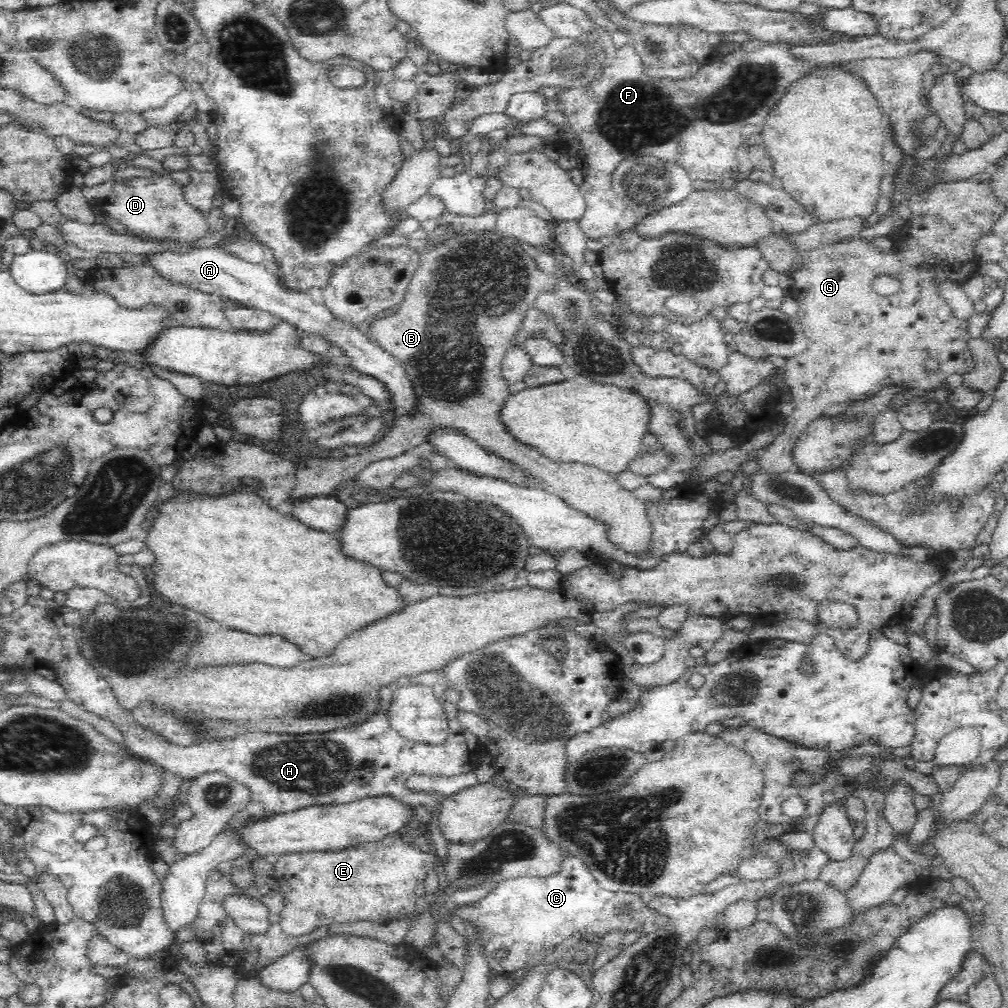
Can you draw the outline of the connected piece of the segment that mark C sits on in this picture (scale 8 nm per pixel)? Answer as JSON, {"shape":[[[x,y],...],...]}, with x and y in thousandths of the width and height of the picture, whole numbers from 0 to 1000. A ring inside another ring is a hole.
{"shape":[[[559,845],[558,863],[552,869],[543,871],[521,871],[514,869],[494,875],[494,879],[478,893],[473,900],[456,900],[452,906],[459,912],[468,909],[473,917],[481,920],[484,934],[481,944],[484,944],[485,955],[494,967],[503,967],[517,959],[530,946],[538,945],[548,938],[553,938],[568,926],[577,924],[579,931],[594,927],[599,929],[607,921],[627,923],[629,918],[616,919],[624,905],[623,899],[633,895],[633,889],[621,885],[609,885],[595,881],[581,856]]]}

